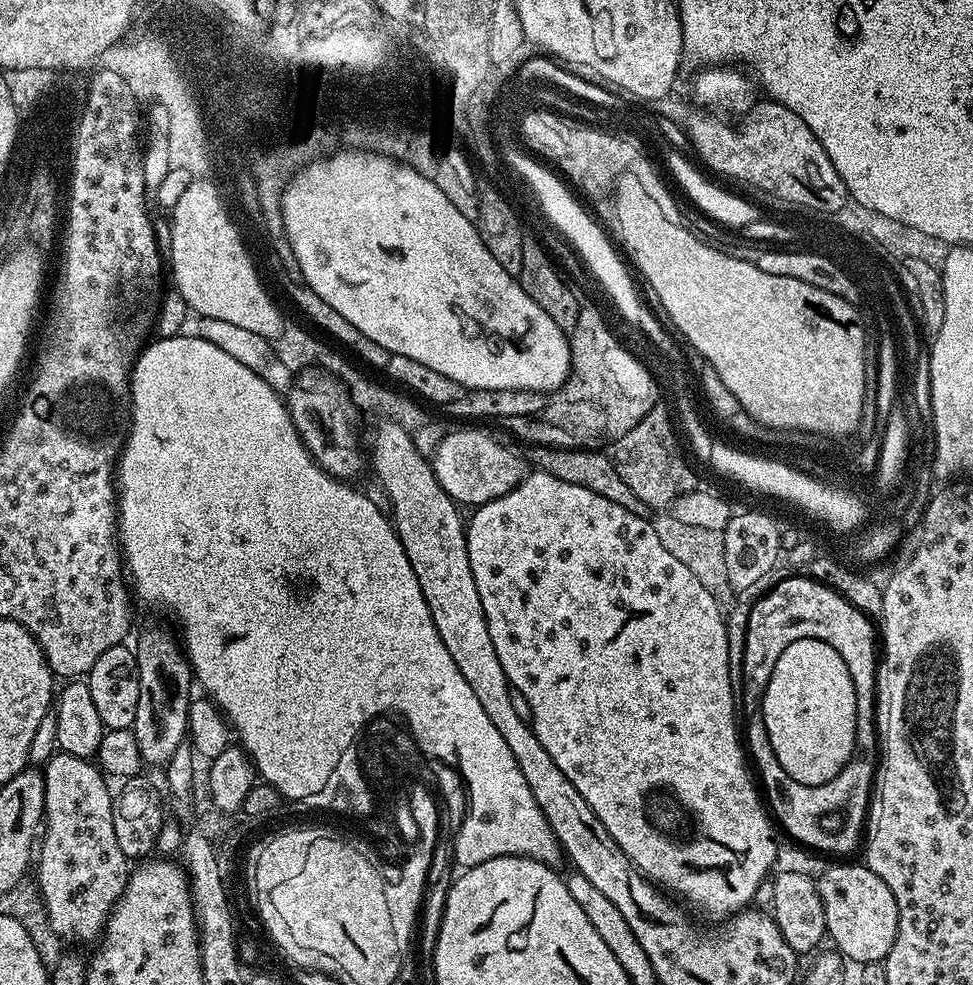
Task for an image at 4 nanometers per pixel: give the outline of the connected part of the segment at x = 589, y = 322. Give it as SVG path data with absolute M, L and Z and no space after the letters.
M584 308L583 313L579 343L585 351L586 349L596 349L590 368L577 366L573 369L563 387L557 388L555 392L551 393L545 399L542 410L538 410L533 416L515 416L514 418L506 418L502 422L503 427L509 428L518 439L525 440L525 445L541 448L600 450L605 446L612 445L618 438L622 438L622 434L634 430L634 426L638 426L638 422L642 422L642 418L646 418L646 414L650 414L650 410L657 407L657 380L646 380L640 374L638 366L634 366L631 357L625 356L624 352L616 348L616 344L612 343L612 338L604 330L604 325L598 322L598 317L592 312L592 308Z

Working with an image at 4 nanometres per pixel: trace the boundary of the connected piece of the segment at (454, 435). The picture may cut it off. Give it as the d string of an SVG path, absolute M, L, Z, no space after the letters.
M479 427L460 428L457 432L448 432L439 437L438 443L431 453L430 463L442 490L457 505L472 504L479 506L494 498L502 498L510 490L514 490L524 481L526 460L523 455L511 452L504 444L499 444L492 436L479 432Z

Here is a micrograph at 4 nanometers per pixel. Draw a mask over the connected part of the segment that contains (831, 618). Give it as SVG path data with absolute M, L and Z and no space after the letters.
M804 574L790 575L792 576L780 581L760 597L748 614L742 650L740 704L743 711L745 708L745 713L751 714L759 709L770 675L774 672L778 658L782 656L782 650L802 638L833 646L850 671L857 703L873 703L876 699L878 667L878 642L877 639L876 642L874 640L873 621L831 587Z

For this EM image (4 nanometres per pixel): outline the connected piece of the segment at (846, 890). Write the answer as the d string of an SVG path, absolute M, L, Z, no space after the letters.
M863 863L836 864L818 876L818 887L822 906L826 914L827 939L833 940L835 951L849 961L856 960L857 965L870 962L882 962L890 954L890 946L894 946L894 938L898 934L898 902L894 902L894 894L878 874L874 874Z

